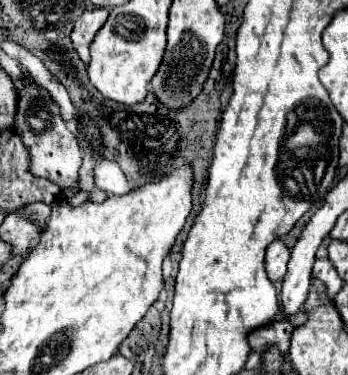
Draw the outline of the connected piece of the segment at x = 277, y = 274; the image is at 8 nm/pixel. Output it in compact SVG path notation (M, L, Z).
M276 239L276 241L272 241L272 243L268 245L264 267L266 267L268 279L270 279L272 283L280 281L280 279L286 275L288 259L290 259L290 251L288 251L288 247L284 245L284 241Z

